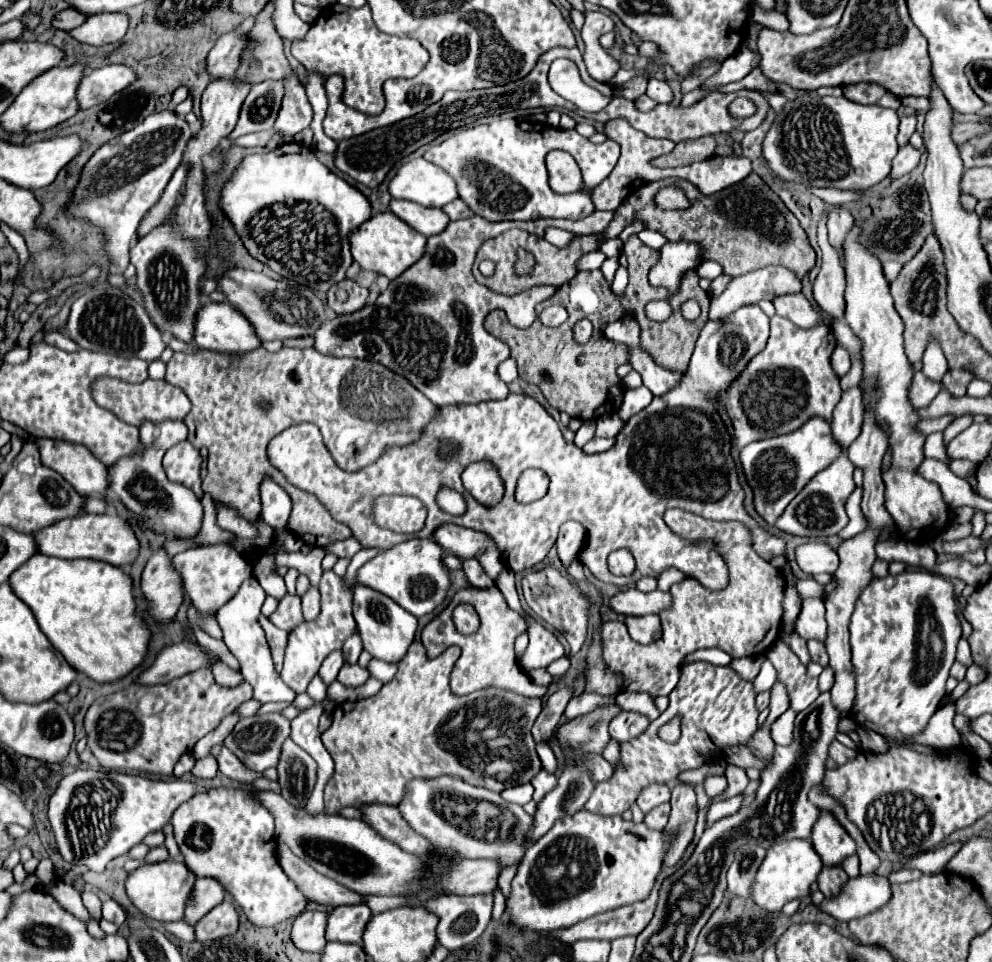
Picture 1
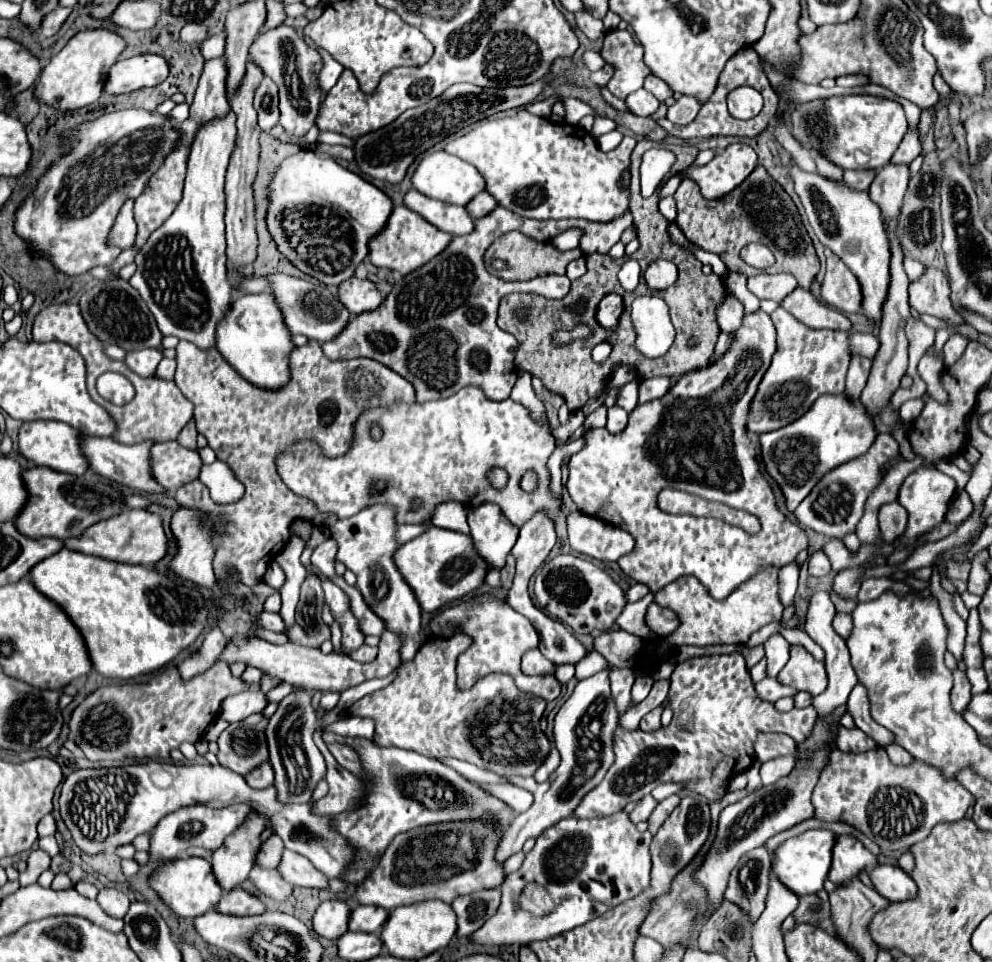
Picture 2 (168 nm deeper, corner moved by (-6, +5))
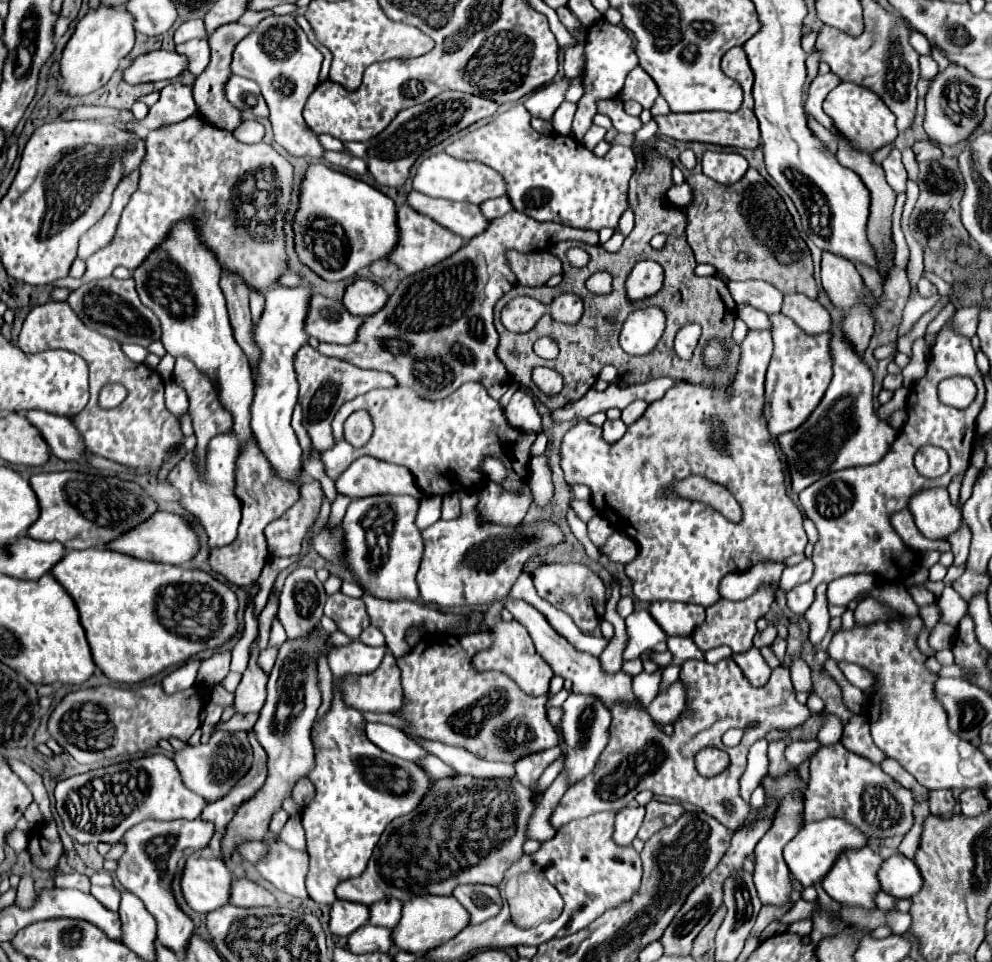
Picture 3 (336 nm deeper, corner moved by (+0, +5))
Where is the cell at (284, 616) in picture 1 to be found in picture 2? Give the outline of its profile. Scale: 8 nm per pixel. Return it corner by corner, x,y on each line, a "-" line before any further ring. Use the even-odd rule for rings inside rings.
262,611
262,615
260,615
260,625
266,627
266,629
272,629
272,631
282,631
282,629
284,629
284,619
282,619
280,613

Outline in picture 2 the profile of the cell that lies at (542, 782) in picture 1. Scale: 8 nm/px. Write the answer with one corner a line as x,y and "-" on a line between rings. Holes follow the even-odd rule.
552,747
552,751
550,751
550,755
544,759
544,763
542,763
542,767
534,773
534,779
538,781
538,783
544,783
554,771
556,771
556,767
558,767
558,763
560,763
560,755
558,755
558,751
556,751
556,747

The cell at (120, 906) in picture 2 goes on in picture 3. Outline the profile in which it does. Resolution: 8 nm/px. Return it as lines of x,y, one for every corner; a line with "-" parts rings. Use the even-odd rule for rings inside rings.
92,887
90,893
104,905
108,907
110,911
118,911
118,903
120,903
120,891
116,887

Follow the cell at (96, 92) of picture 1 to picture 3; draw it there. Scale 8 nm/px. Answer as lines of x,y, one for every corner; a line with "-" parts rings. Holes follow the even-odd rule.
150,51
146,55
136,57
126,69
124,79
132,85
174,79
188,67
188,59
174,51

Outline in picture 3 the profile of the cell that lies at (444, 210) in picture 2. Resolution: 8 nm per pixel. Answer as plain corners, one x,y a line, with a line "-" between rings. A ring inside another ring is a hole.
412,191
408,195
408,203
412,209
436,219
436,223
460,235
464,241
480,235
488,227
488,219
482,215
480,205
456,203
448,199
434,199
418,191

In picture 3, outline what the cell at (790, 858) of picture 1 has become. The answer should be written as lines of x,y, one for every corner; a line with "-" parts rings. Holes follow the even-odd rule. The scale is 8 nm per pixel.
830,817
830,819
806,823
798,831
798,835
784,847
784,859
788,869
796,875
796,879
804,887
808,887
816,881
822,881
842,853
846,853
848,849
862,849
864,845
866,845
866,835
862,835
862,831
852,827
846,819

